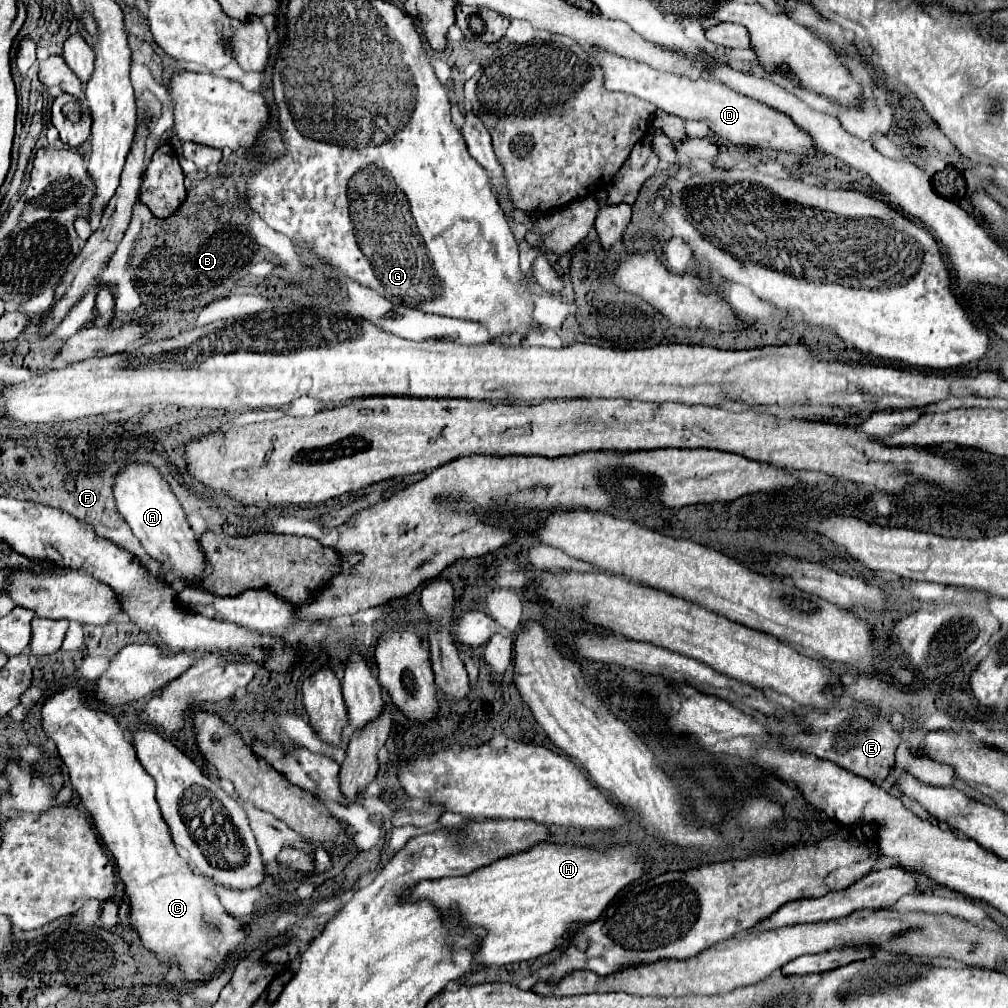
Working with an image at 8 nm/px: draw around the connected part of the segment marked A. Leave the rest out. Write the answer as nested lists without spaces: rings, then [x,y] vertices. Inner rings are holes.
[[[145,462],[129,464],[115,478],[113,494],[115,494],[119,514],[125,518],[125,522],[129,524],[133,534],[141,540],[147,554],[153,560],[161,562],[165,568],[175,570],[181,578],[185,578],[189,582],[191,588],[203,588],[201,582],[207,576],[205,574],[207,560],[199,546],[199,538],[187,524],[187,518],[185,518],[185,512],[183,512],[179,500],[169,490],[169,484],[163,480],[163,476],[157,472],[157,468],[151,464],[145,464]]]

